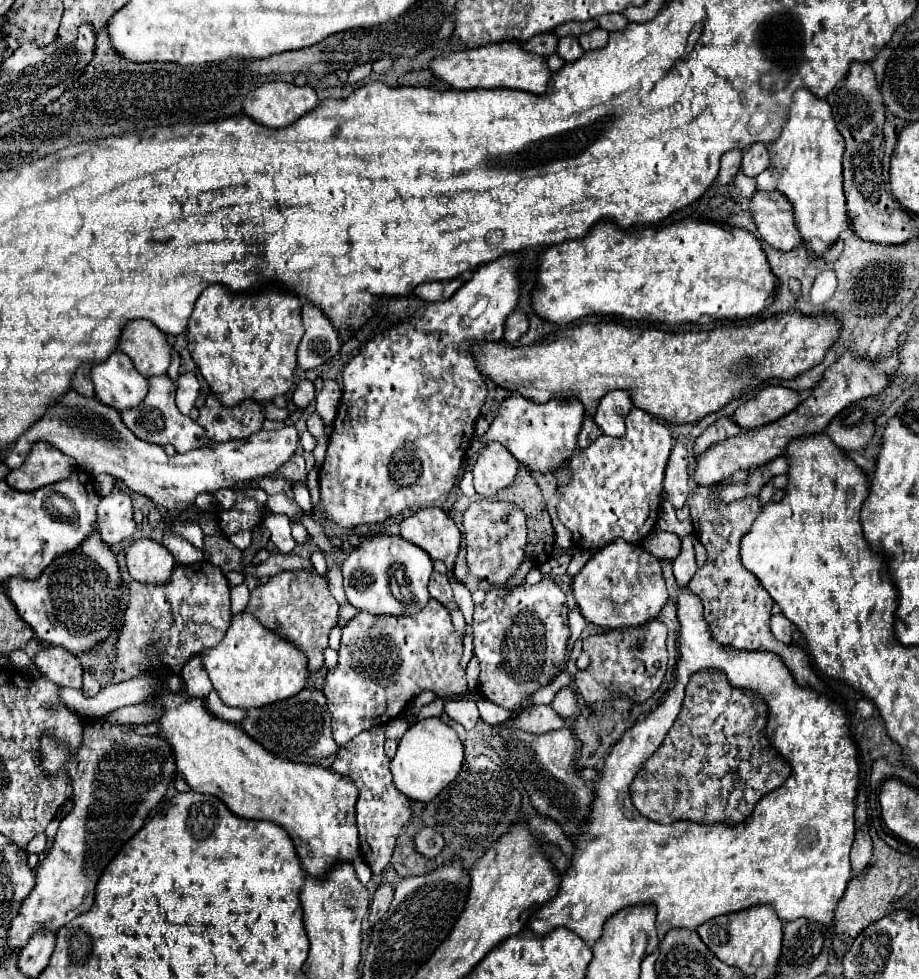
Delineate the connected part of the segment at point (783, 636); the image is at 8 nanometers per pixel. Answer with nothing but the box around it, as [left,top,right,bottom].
[771,614,791,644]

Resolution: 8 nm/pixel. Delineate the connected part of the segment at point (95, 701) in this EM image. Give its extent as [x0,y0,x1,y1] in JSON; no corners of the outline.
[59,676,159,718]

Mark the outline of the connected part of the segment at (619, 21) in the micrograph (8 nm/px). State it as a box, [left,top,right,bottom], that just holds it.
[597,14,629,32]

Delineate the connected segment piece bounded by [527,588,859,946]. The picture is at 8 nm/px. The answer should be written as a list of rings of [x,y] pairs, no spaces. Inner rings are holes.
[[[689,588],[677,590],[677,620],[679,660],[673,688],[667,690],[663,702],[659,702],[659,706],[651,714],[647,714],[645,720],[627,728],[621,740],[615,742],[611,752],[607,754],[599,778],[593,782],[593,802],[589,816],[585,818],[585,830],[571,840],[573,856],[565,876],[561,874],[559,892],[553,900],[549,900],[535,914],[531,914],[527,922],[527,930],[531,930],[535,936],[547,936],[547,932],[565,926],[591,946],[601,936],[603,922],[609,916],[623,908],[639,904],[655,906],[659,940],[663,940],[665,934],[673,928],[697,930],[703,922],[715,916],[739,912],[757,904],[773,906],[777,916],[785,922],[797,918],[809,918],[821,924],[833,922],[833,910],[851,878],[849,850],[855,834],[853,812],[859,788],[857,750],[849,738],[849,720],[845,718],[843,710],[823,694],[817,694],[811,688],[797,686],[779,656],[771,652],[747,652],[733,646],[717,644],[711,638],[711,632],[703,620],[703,604],[695,594],[689,592]],[[703,670],[721,670],[733,688],[751,690],[763,698],[769,708],[765,734],[771,742],[771,748],[775,748],[777,754],[785,762],[789,762],[791,774],[783,782],[783,786],[779,786],[771,794],[765,794],[757,802],[753,814],[737,826],[727,822],[697,824],[691,820],[679,820],[669,825],[651,822],[635,810],[629,796],[629,786],[635,780],[635,772],[639,772],[643,762],[647,762],[647,758],[655,754],[673,720],[677,718],[689,678]]]

